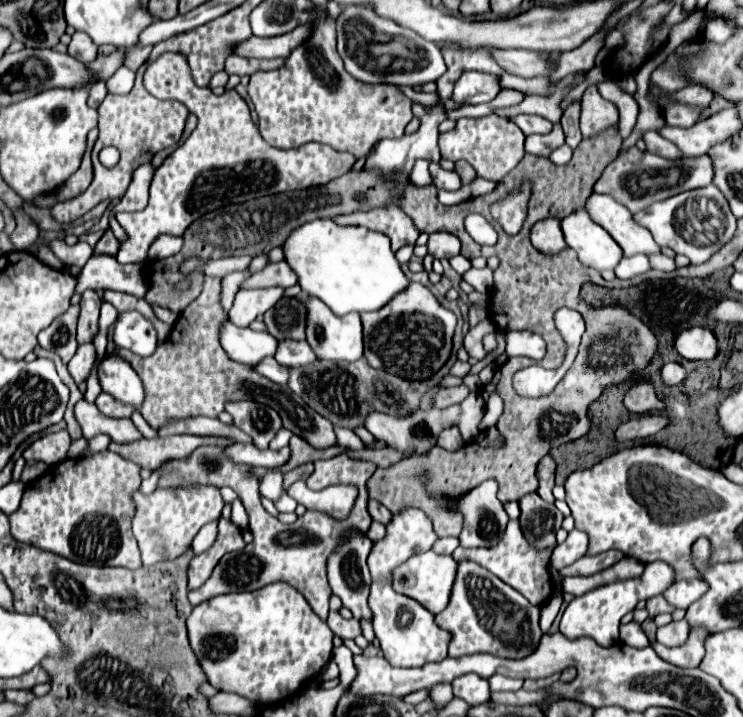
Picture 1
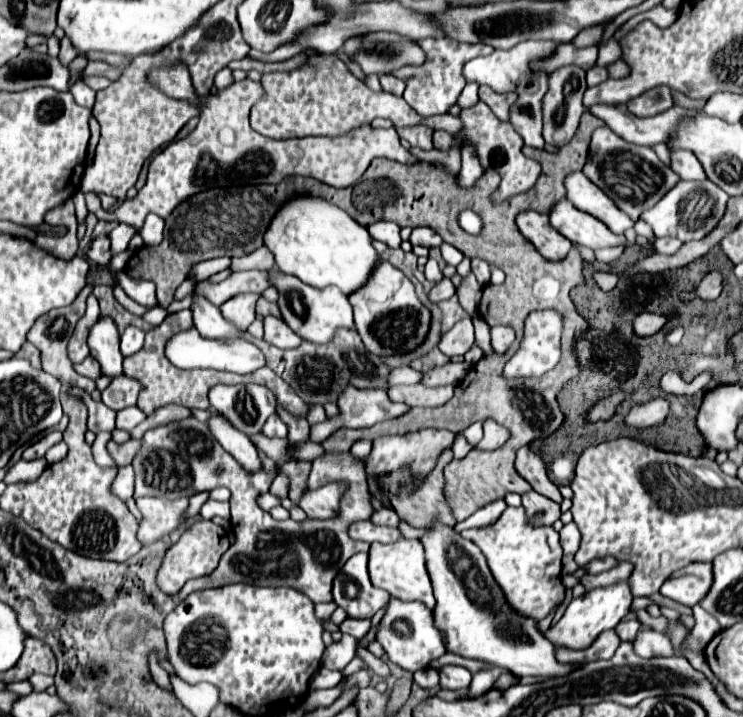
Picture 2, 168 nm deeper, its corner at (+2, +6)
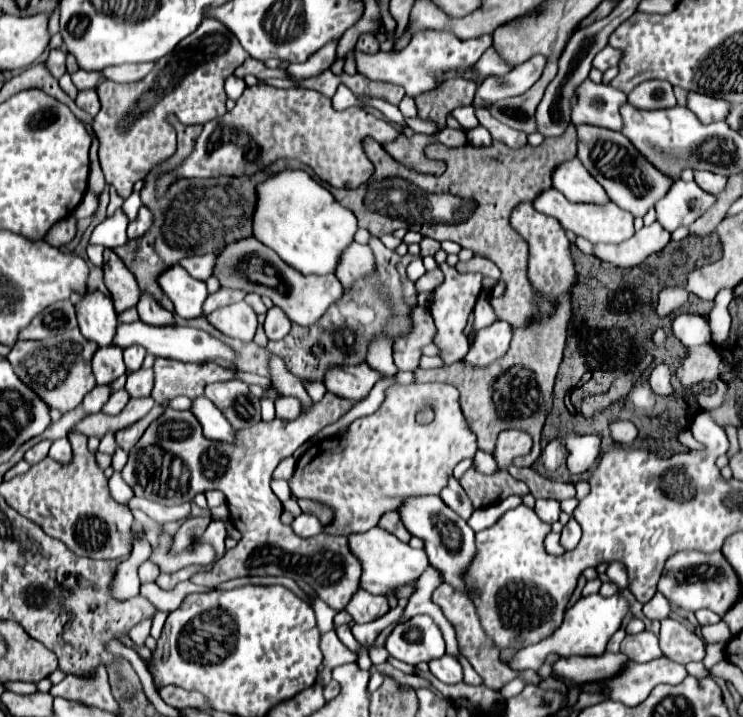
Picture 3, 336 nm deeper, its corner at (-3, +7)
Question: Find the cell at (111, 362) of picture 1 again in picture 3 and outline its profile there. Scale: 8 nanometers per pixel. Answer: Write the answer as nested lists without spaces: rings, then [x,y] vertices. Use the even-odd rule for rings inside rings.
[[[87,289],[85,293],[73,293],[71,303],[75,305],[83,337],[97,341],[101,347],[111,345],[119,323],[111,299],[101,291]]]

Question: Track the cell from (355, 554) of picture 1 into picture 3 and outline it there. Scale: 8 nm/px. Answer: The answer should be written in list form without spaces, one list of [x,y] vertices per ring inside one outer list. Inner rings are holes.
[[[363,589],[355,593],[355,597],[349,601],[345,611],[353,617],[355,623],[369,623],[377,617],[383,617],[389,611],[389,603],[385,597],[375,597]]]

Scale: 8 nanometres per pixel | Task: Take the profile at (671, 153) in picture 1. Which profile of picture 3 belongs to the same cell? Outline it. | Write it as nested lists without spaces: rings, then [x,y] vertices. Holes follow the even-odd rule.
[[[695,171],[695,181],[709,195],[719,195],[727,187],[727,177],[711,171]]]

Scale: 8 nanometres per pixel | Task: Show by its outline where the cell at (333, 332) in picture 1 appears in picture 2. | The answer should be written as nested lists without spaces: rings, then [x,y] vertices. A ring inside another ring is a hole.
[[[272,268],[272,284],[278,288],[280,298],[278,304],[282,306],[282,318],[284,322],[302,338],[314,344],[330,344],[338,330],[354,330],[354,318],[352,318],[352,306],[348,302],[348,296],[344,296],[340,290],[314,290],[312,286],[306,286],[294,276],[286,276],[280,270]]]

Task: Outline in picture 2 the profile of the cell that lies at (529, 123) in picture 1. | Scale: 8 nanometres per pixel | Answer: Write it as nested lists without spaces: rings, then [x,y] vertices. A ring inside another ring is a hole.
[[[480,86],[480,100],[486,102],[500,120],[508,122],[510,120],[510,108],[518,100],[518,94],[516,92],[498,94],[498,92],[492,92],[488,86]]]

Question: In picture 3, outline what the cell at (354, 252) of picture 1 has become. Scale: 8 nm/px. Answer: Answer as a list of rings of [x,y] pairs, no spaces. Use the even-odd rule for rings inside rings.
[[[279,171],[277,175],[265,179],[255,187],[257,203],[253,213],[253,235],[267,247],[271,247],[287,265],[297,269],[303,275],[327,275],[335,271],[335,265],[339,261],[339,253],[347,245],[353,243],[353,235],[357,231],[355,215],[339,205],[335,197],[315,179],[311,179],[305,171]]]

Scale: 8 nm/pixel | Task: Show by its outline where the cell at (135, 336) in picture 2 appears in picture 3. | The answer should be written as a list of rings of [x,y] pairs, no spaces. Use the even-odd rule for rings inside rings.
[[[131,347],[131,349],[125,349],[123,355],[125,355],[125,367],[127,367],[127,371],[137,371],[137,369],[141,369],[143,359],[145,359],[143,349]]]

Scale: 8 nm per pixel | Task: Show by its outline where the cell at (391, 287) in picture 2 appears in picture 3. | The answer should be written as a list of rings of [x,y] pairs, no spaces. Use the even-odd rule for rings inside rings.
[[[351,243],[341,253],[339,263],[335,267],[335,275],[343,283],[345,289],[349,289],[355,279],[363,275],[371,275],[373,271],[375,271],[375,259],[371,257],[371,249],[359,243]]]

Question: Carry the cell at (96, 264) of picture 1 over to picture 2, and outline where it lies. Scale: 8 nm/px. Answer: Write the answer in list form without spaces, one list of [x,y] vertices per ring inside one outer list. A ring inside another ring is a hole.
[[[118,270],[112,274],[112,282],[118,284],[132,300],[144,304],[144,306],[154,306],[156,304],[156,294],[154,294],[154,284],[148,280],[134,280],[132,276],[126,274],[126,270]]]

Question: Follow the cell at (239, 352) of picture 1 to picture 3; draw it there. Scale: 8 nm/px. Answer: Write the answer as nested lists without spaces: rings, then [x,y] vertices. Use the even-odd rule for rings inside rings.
[[[171,265],[171,269],[165,269],[157,277],[157,285],[173,301],[177,315],[185,319],[203,315],[201,305],[207,297],[207,287],[203,281],[191,279],[191,275],[187,275],[183,267]]]

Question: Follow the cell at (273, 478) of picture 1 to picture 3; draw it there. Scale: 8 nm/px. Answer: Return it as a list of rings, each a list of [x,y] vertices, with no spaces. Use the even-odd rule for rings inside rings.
[[[195,397],[189,411],[199,419],[207,437],[215,441],[233,441],[235,429],[227,425],[227,419],[223,417],[223,413],[219,413],[219,409],[215,409],[215,405],[211,405],[211,401],[207,401],[205,397]]]

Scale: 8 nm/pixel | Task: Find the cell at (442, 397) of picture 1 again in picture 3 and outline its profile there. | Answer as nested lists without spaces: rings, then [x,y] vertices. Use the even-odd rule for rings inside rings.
[[[411,383],[411,385],[391,385],[385,393],[381,407],[367,417],[355,419],[345,435],[327,437],[315,441],[303,457],[297,461],[297,467],[289,479],[291,493],[295,497],[305,497],[327,505],[333,511],[333,519],[325,525],[327,535],[351,535],[363,533],[377,525],[379,517],[387,511],[395,511],[403,497],[411,495],[439,495],[441,489],[449,483],[453,469],[459,461],[471,459],[477,451],[477,437],[469,429],[461,407],[459,391],[449,383]],[[423,405],[435,409],[435,421],[429,425],[413,423],[413,417]]]

